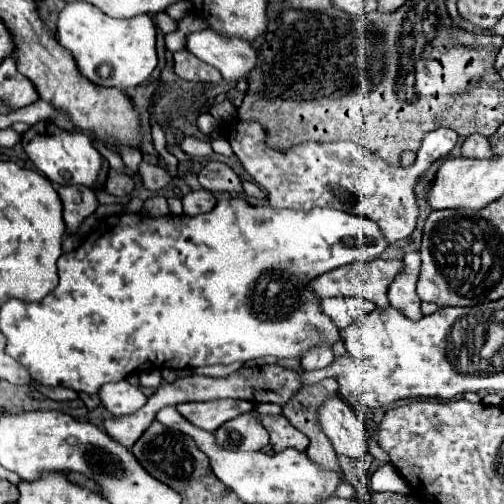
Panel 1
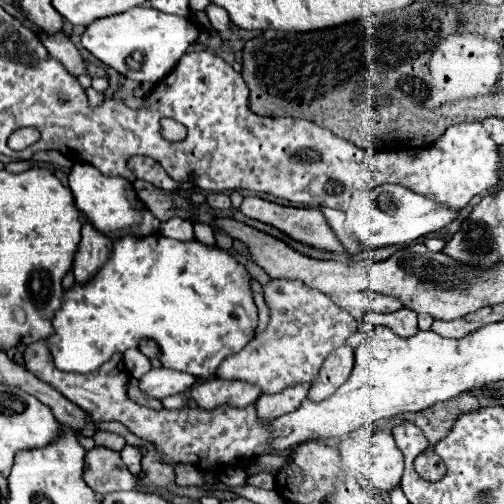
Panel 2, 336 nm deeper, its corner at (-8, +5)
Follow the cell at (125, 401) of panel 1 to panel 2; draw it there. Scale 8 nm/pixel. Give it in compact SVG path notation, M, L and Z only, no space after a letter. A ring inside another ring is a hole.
M150 369L140 379L140 389L148 393L150 397L164 399L168 395L176 393L188 393L190 387L196 383L196 377L180 371L168 371L168 369Z

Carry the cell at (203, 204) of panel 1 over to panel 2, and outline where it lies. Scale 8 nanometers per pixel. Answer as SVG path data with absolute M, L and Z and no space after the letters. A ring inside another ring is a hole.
M210 193L208 205L214 209L230 209L230 197L226 193Z

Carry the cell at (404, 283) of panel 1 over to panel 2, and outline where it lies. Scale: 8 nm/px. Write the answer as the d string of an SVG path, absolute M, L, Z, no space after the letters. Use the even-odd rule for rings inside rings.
M406 307L388 314L368 311L364 316L364 322L372 326L387 326L400 337L412 337L418 333L416 313L412 309L406 309Z

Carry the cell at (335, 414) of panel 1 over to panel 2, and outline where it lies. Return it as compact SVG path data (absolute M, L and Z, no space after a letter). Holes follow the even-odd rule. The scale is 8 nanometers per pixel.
M358 429L354 433L348 433L348 437L342 437L336 443L336 447L341 451L346 474L345 481L346 477L354 477L356 483L362 489L366 489L374 499L376 499L375 494L390 493L394 487L400 485L402 471L404 471L404 457L390 433L384 433L384 431L370 433L368 429Z

